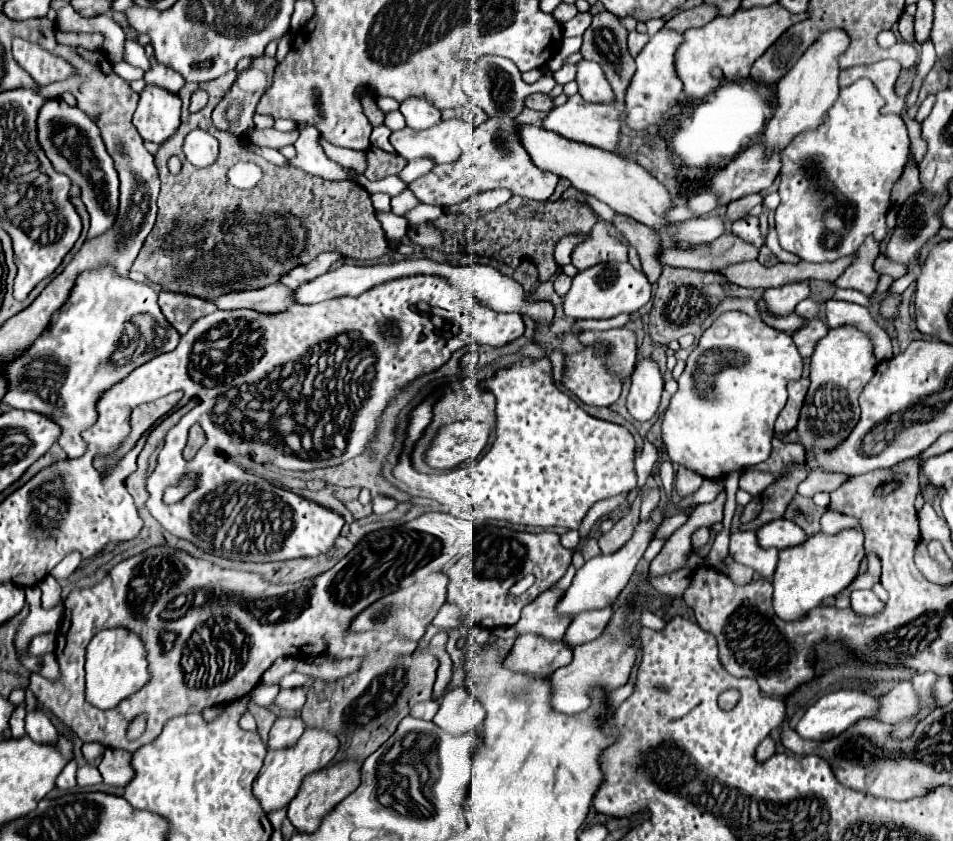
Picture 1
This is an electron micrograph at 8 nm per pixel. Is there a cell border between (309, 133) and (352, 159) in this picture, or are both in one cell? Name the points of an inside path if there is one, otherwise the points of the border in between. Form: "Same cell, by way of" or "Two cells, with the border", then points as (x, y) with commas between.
Two cells, with the border (319, 136), (319, 143), (324, 154), (332, 162), (337, 162), (337, 164), (345, 168)

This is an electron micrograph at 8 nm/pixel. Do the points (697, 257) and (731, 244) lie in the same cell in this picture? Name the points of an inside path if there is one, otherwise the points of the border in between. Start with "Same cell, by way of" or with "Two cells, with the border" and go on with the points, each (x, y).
Same cell, by way of (713, 251)

